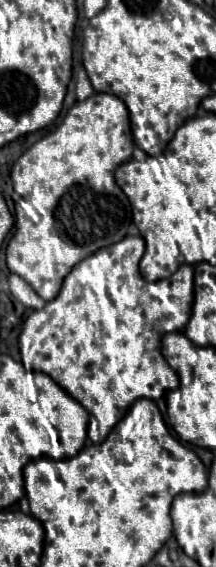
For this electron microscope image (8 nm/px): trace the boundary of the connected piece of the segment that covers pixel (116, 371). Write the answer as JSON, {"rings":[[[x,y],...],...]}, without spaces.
{"rings":[[[125,236],[121,242],[81,260],[67,274],[59,296],[47,302],[45,308],[35,310],[25,320],[18,340],[25,370],[45,372],[51,376],[71,398],[75,398],[89,414],[97,418],[101,438],[113,430],[113,426],[129,412],[135,400],[159,400],[165,392],[179,386],[177,372],[165,362],[161,354],[159,338],[171,330],[181,330],[187,324],[194,297],[194,268],[183,264],[171,278],[147,282],[139,274],[139,260],[143,252],[145,240],[141,236]]]}

